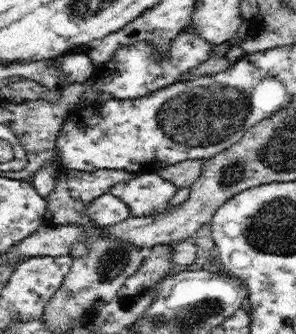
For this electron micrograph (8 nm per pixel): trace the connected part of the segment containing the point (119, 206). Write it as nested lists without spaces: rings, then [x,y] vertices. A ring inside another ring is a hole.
[[[110,192],[94,197],[87,206],[88,220],[97,226],[110,227],[131,217],[129,206]]]

